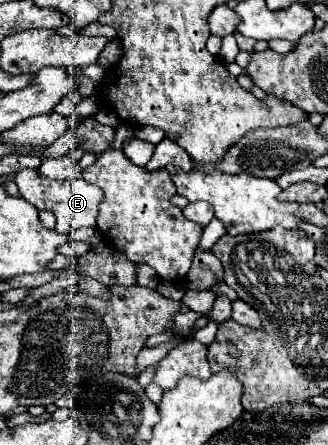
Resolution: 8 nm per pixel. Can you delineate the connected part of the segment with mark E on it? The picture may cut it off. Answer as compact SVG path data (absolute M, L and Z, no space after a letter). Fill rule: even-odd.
M22 169L16 175L16 185L20 189L20 195L36 205L38 209L48 209L56 217L56 227L54 231L68 235L74 229L80 227L94 227L96 225L96 215L98 215L98 205L102 201L102 189L86 183L84 179L72 179L72 181L54 181L48 177L42 177L38 169Z

